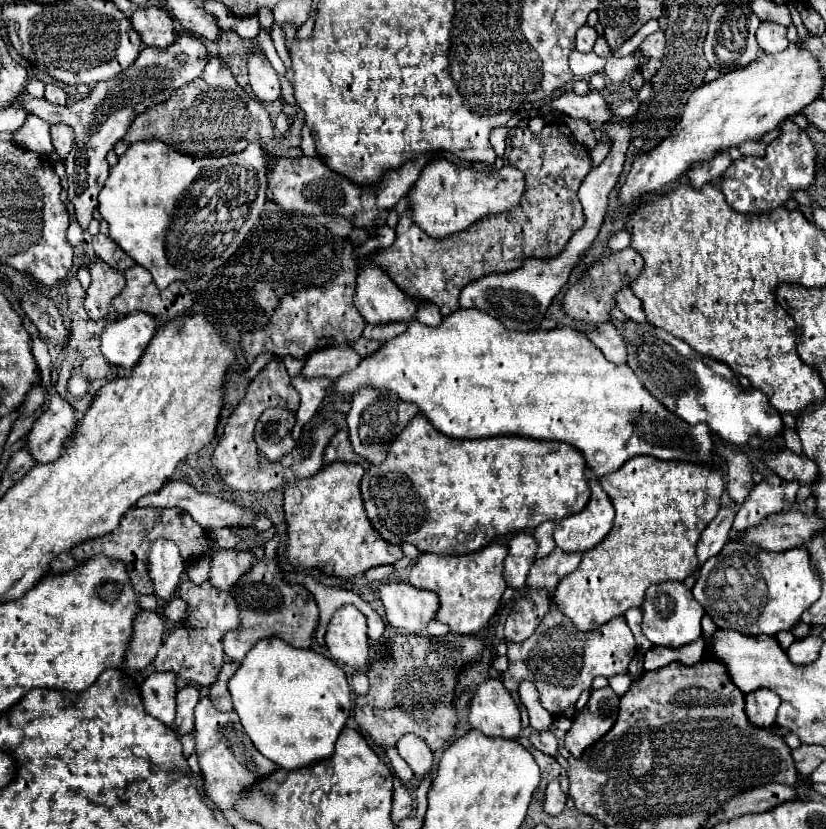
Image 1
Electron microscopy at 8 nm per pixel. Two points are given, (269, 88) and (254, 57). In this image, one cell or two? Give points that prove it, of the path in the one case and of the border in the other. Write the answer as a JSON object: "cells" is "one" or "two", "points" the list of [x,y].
{"cells":"one","points":[[255,75]]}

